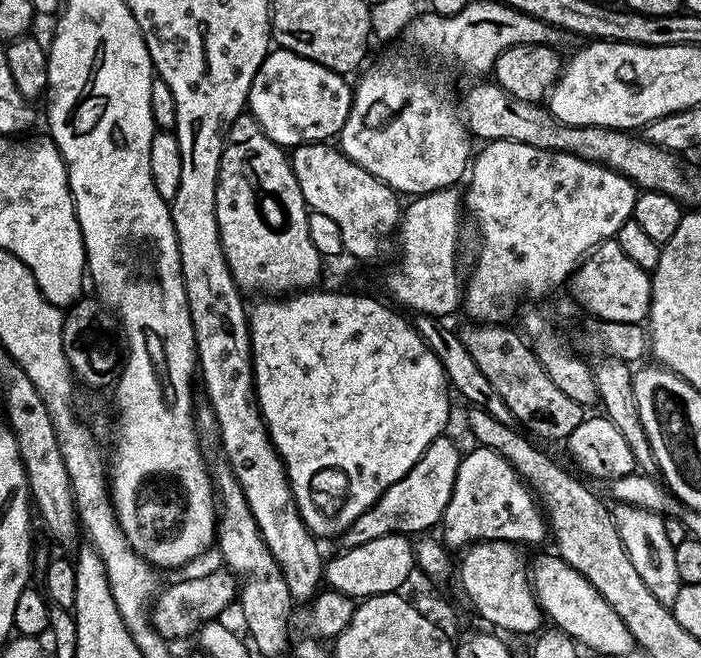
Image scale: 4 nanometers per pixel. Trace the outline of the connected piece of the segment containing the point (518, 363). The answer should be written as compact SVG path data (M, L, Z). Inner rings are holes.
M468 322L464 329L459 329L458 335L474 362L478 362L478 370L482 370L490 386L502 394L502 402L510 406L521 429L527 430L533 437L541 436L536 437L541 441L567 441L570 433L585 420L585 409L567 394L562 394L554 382L550 382L546 370L532 353L525 337L519 331L516 332L511 332L504 324Z

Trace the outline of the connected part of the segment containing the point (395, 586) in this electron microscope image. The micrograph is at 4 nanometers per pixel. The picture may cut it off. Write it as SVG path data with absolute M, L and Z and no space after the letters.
M397 534L374 538L370 542L353 544L343 549L345 552L337 554L333 560L329 559L324 565L324 580L327 587L334 592L347 592L353 598L367 598L369 596L381 596L387 592L399 593L400 588L408 580L412 568L414 572L414 544L407 535Z

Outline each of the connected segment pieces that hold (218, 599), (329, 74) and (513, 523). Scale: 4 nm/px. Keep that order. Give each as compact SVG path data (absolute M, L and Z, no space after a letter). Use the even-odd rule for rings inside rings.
M231 571L208 572L205 576L192 576L189 580L180 580L177 584L161 587L155 597L152 611L152 625L158 634L169 642L180 640L183 636L199 633L203 624L215 621L228 608L228 603L238 596L238 580Z
M276 46L254 74L246 108L260 123L260 129L285 150L300 144L328 142L339 137L352 109L354 88L344 80L347 79L341 73Z
M479 446L473 449L460 458L458 478L454 478L454 490L444 511L443 543L452 550L479 544L481 540L538 543L546 536L546 517L532 489L501 452Z

